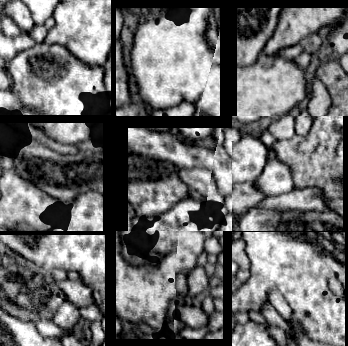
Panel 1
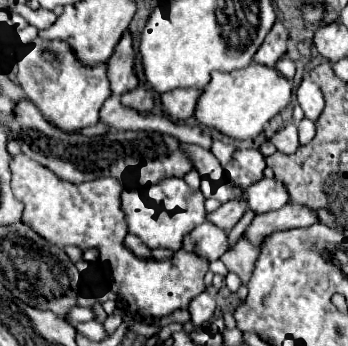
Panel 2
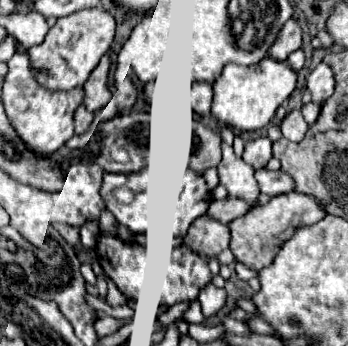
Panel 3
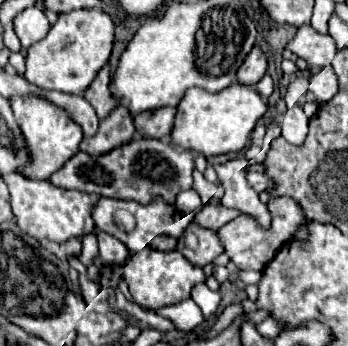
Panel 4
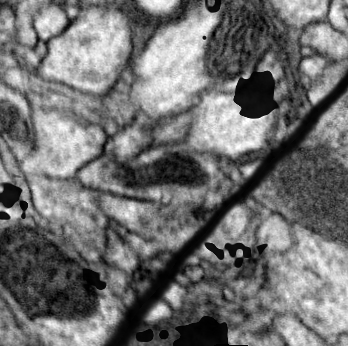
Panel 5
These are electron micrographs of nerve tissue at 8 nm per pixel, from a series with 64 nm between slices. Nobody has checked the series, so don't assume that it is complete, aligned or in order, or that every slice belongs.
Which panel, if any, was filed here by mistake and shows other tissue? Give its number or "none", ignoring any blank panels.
none

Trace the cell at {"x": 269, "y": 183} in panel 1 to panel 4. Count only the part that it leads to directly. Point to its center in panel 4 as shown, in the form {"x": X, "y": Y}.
{"x": 260, "y": 183}

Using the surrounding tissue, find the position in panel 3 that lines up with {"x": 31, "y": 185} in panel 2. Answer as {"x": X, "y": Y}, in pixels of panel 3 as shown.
{"x": 13, "y": 196}

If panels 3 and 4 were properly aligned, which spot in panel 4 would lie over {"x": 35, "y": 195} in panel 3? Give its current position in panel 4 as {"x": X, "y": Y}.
{"x": 44, "y": 194}

